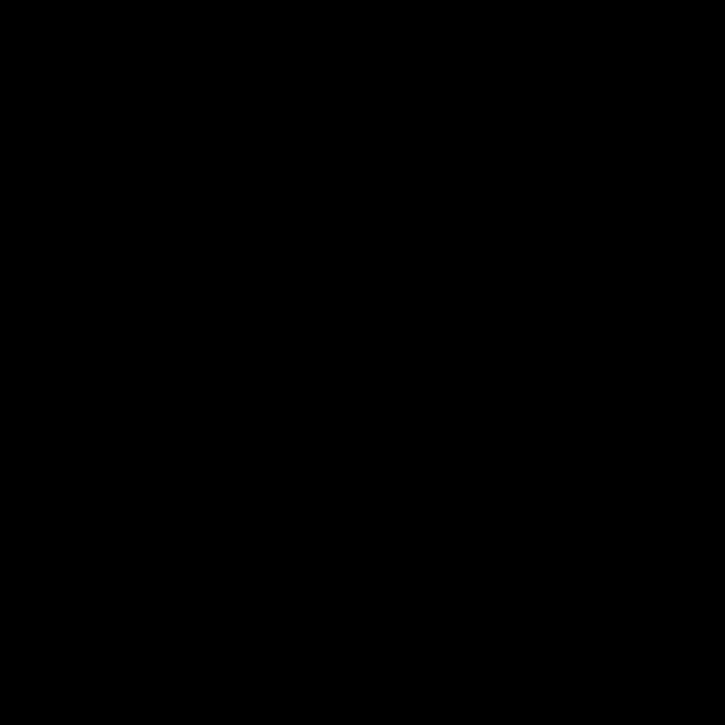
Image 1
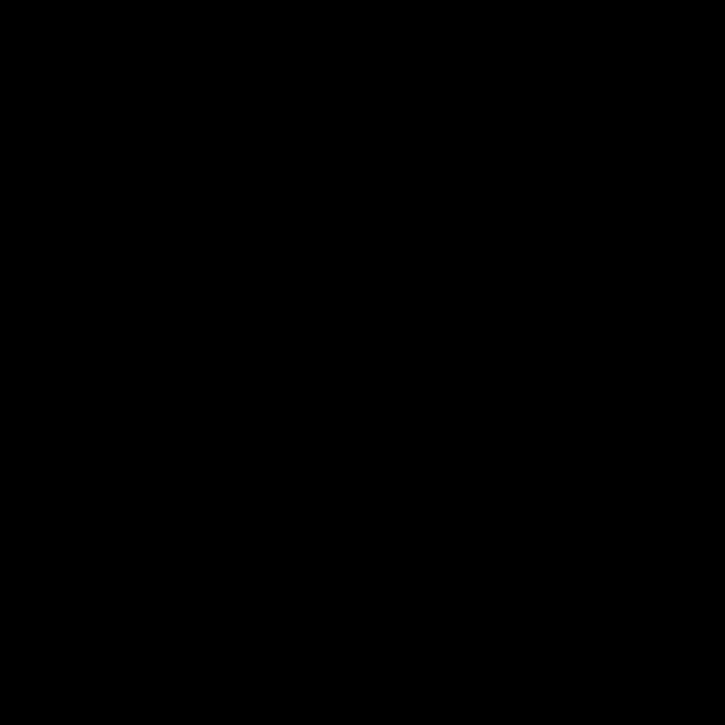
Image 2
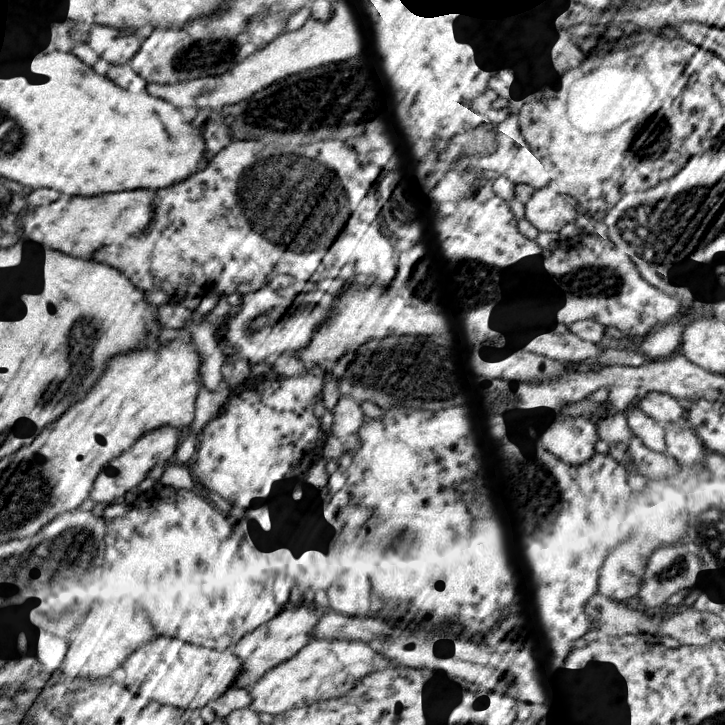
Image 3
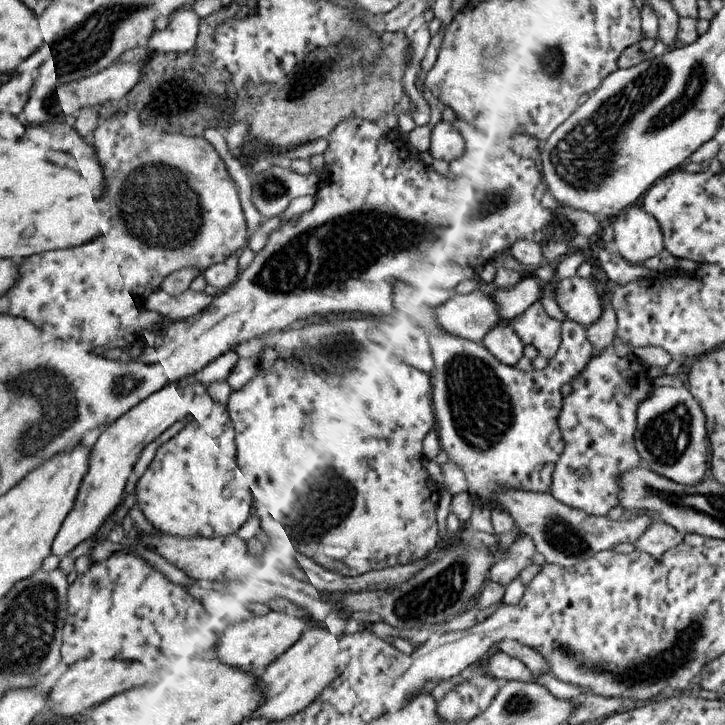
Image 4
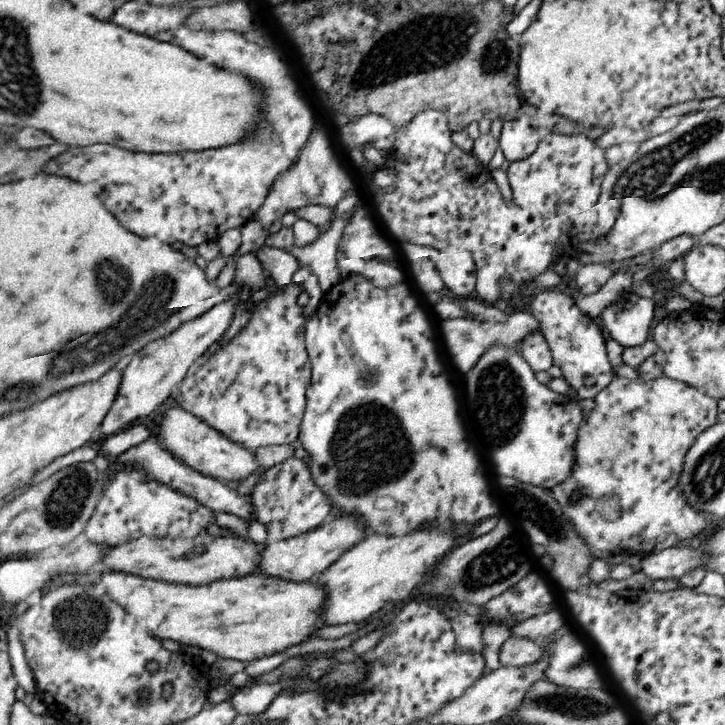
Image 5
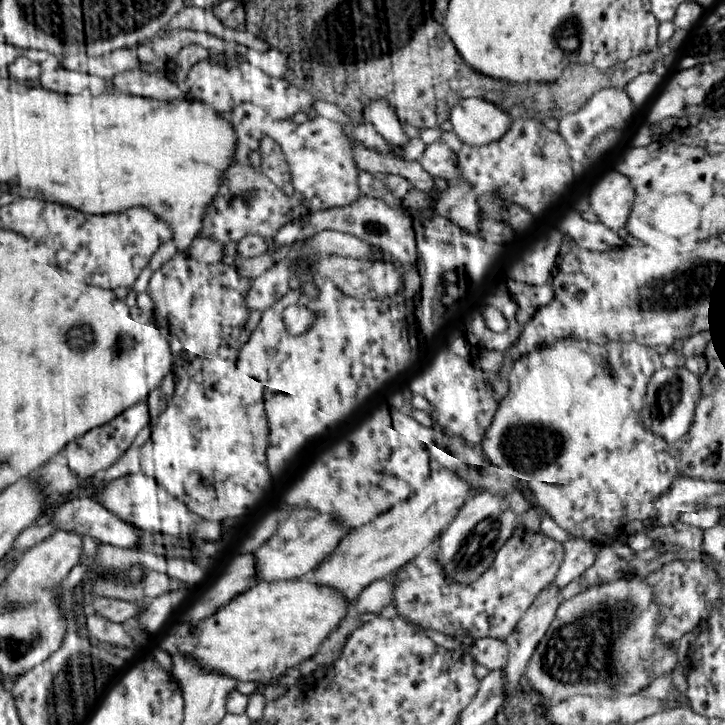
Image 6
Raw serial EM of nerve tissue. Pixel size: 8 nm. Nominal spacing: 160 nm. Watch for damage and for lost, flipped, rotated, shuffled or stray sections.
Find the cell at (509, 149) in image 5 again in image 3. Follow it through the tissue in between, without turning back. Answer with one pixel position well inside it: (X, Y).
(546, 211)

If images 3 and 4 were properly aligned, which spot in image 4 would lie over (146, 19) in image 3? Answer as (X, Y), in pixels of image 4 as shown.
(16, 73)

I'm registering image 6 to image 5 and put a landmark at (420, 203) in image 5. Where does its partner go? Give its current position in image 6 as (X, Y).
(382, 199)

